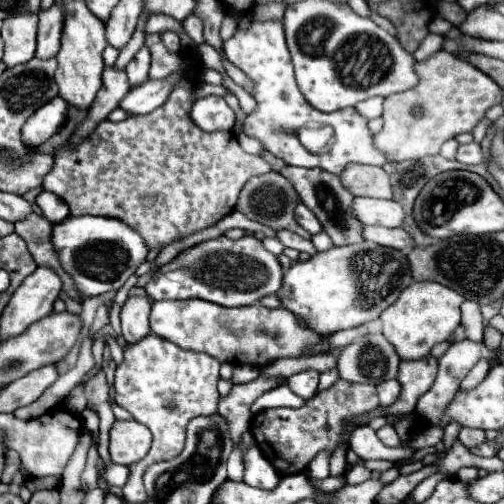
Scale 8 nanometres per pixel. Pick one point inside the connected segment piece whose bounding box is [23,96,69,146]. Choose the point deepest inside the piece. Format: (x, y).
(47, 120)

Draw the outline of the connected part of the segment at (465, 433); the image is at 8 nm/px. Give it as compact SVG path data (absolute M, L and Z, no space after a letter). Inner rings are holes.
M461 428L461 432L459 432L459 440L461 440L467 448L477 448L479 444L485 442L485 432L483 432L483 430Z

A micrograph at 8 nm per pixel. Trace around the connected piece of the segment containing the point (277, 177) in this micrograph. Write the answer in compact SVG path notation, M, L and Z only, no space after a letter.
M267 172L261 176L253 176L245 182L239 200L235 204L235 210L245 214L249 220L255 220L259 224L267 224L273 230L291 230L303 238L311 238L307 230L303 230L295 220L295 206L299 202L299 194L289 186L289 182L279 172Z

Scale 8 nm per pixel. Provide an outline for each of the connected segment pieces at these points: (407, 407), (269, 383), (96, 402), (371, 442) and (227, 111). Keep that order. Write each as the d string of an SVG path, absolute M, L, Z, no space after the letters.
M427 356L421 360L403 360L399 364L399 374L396 377L402 389L397 402L391 408L379 406L373 412L353 419L353 424L369 423L370 420L379 416L395 415L399 412L401 414L413 412L419 396L425 394L425 390L429 390L435 376L437 376L437 360L435 358Z
M255 378L247 384L235 384L227 396L219 396L219 412L233 422L233 442L239 442L241 434L251 428L251 404L263 392L277 386L281 378Z
M99 370L87 384L85 384L85 394L87 394L87 400L89 404L97 410L101 422L99 422L99 456L105 460L105 464L109 464L109 454L107 454L107 444L109 444L109 428L113 426L115 422L115 416L109 408L109 386L107 386L107 380L105 380L105 372Z
M361 426L361 428L355 428L353 434L351 434L351 440L349 440L349 446L351 450L363 458L363 460L405 460L405 458L411 458L415 454L415 450L411 448L389 448L385 446L375 430L371 426Z
M221 96L199 98L193 104L191 118L205 132L231 130L235 124L235 112L227 106L225 98L221 98Z

